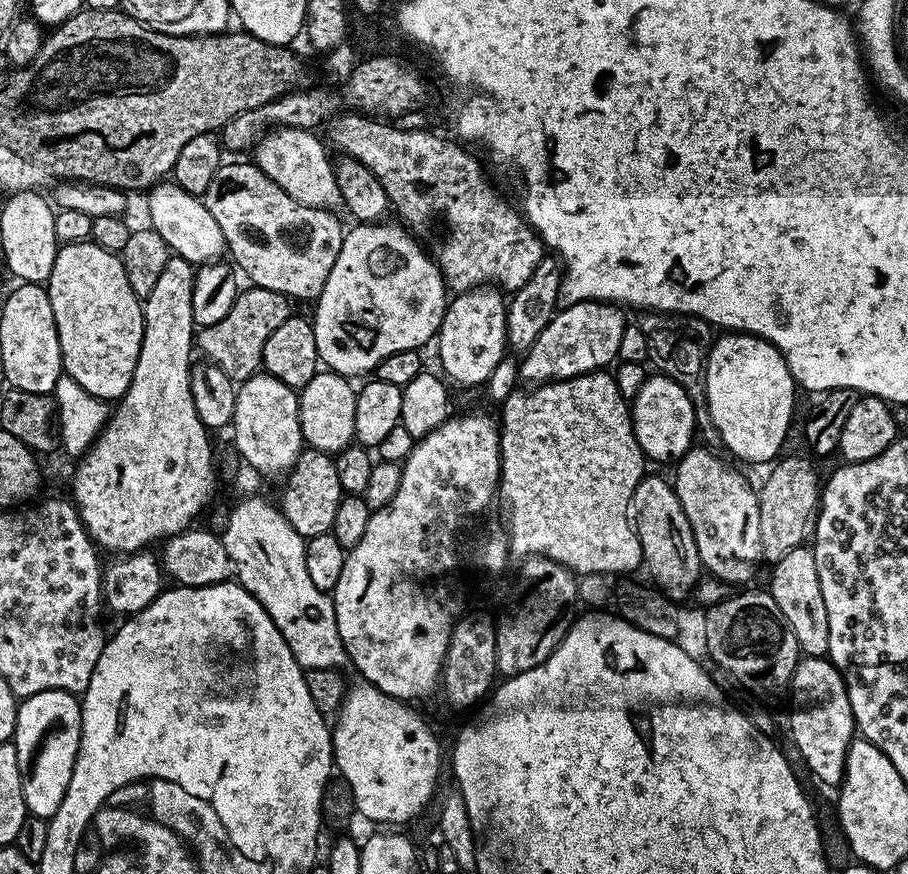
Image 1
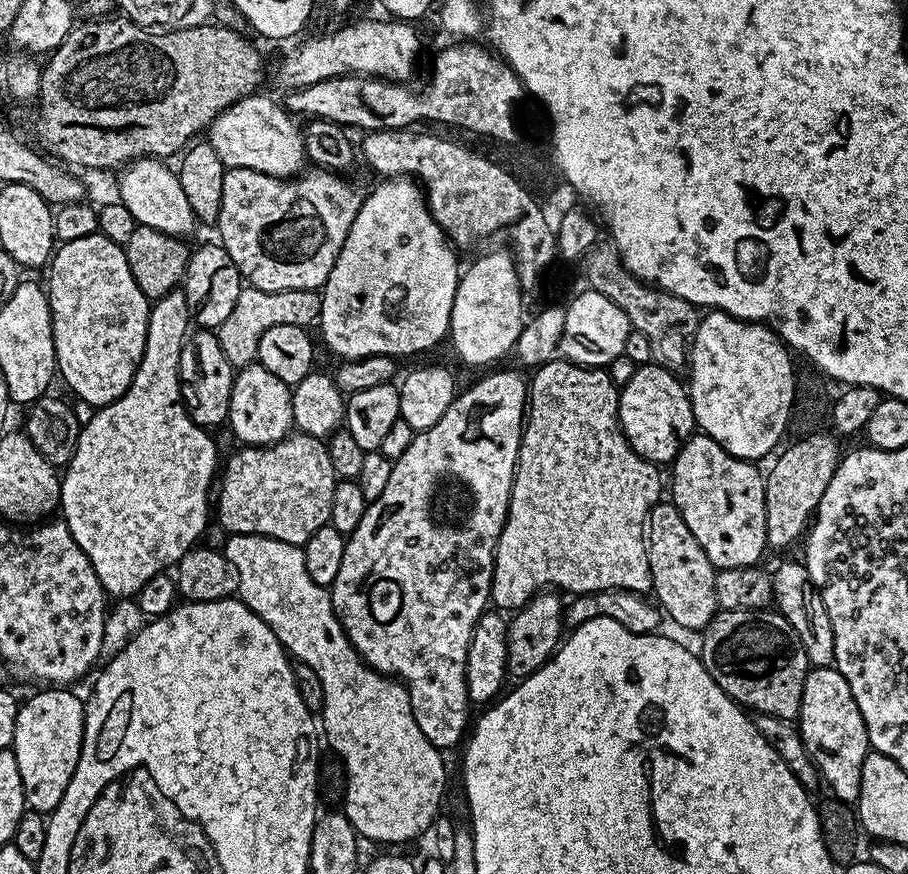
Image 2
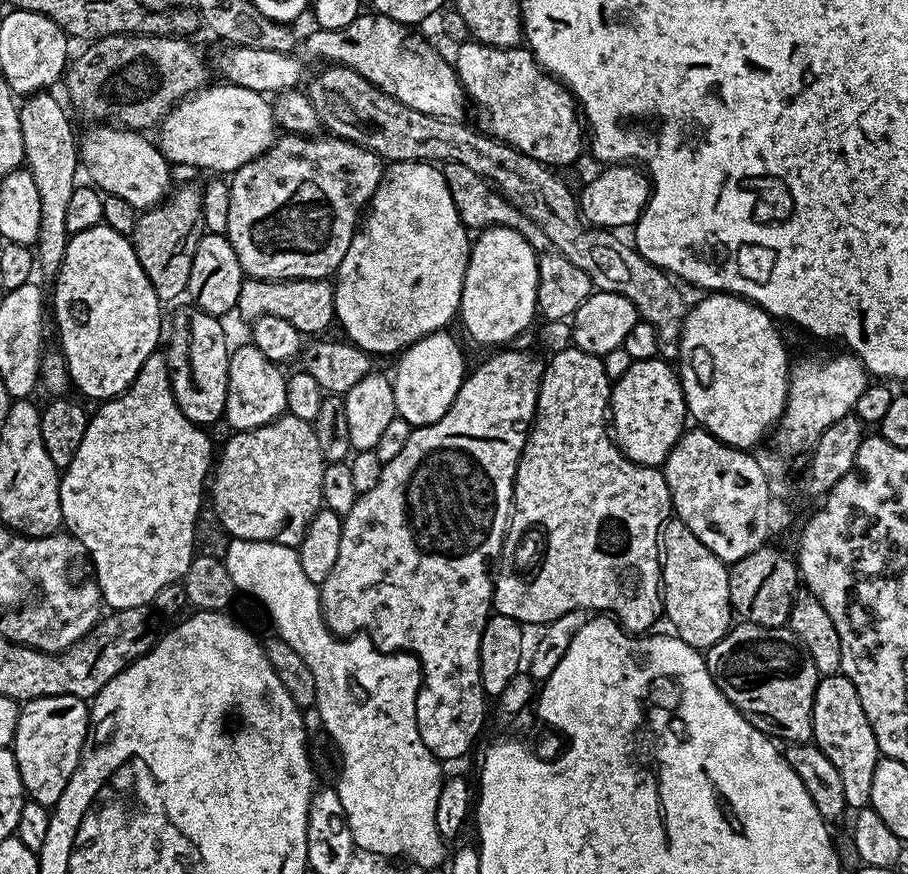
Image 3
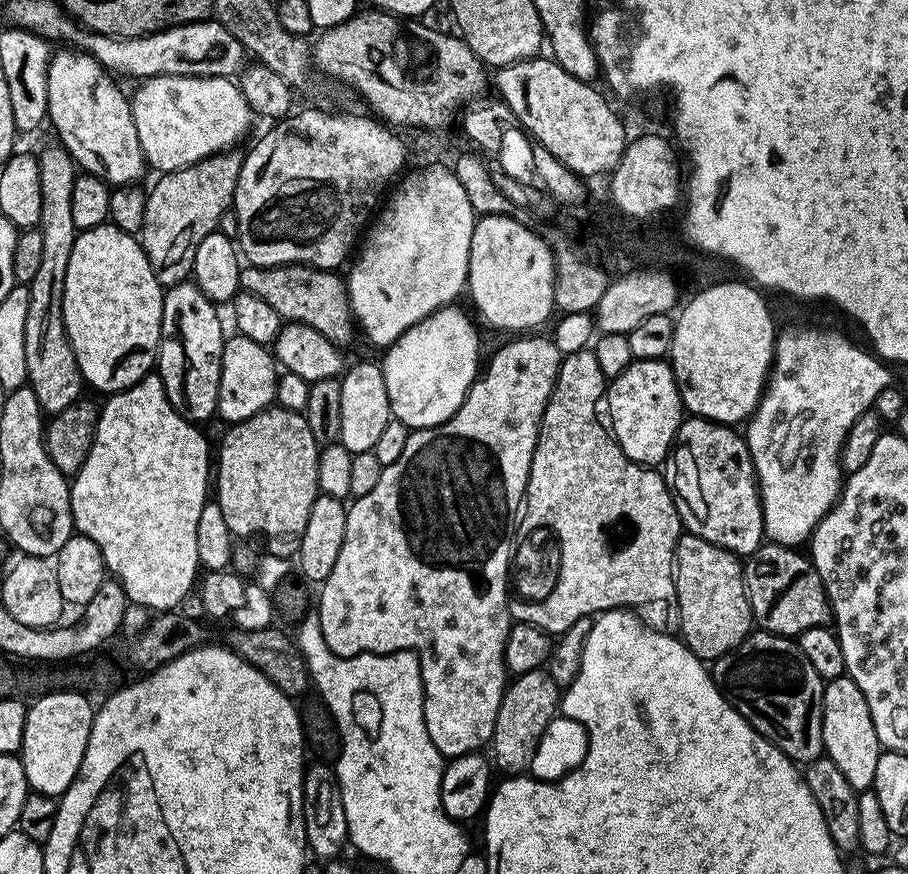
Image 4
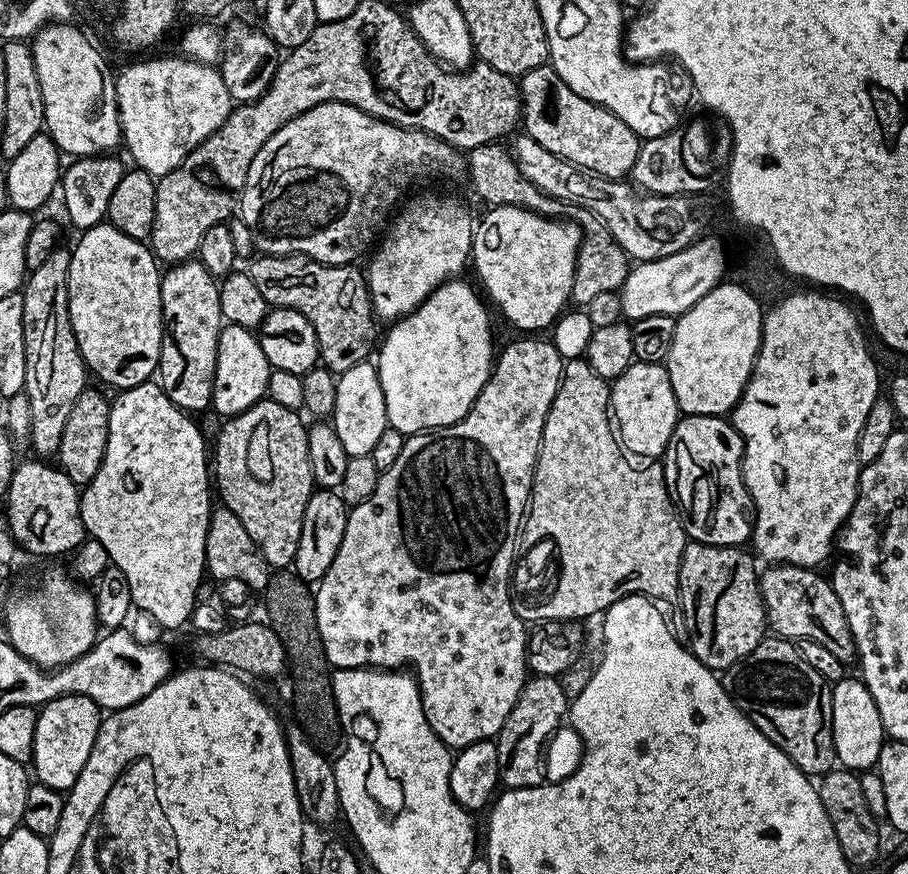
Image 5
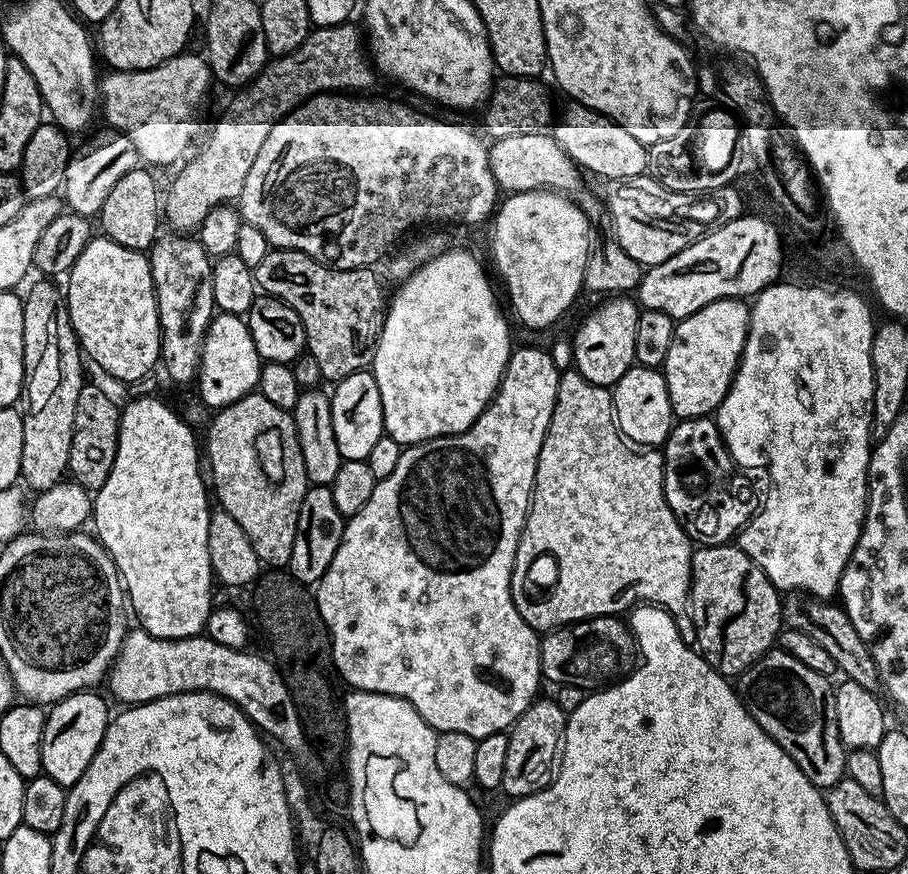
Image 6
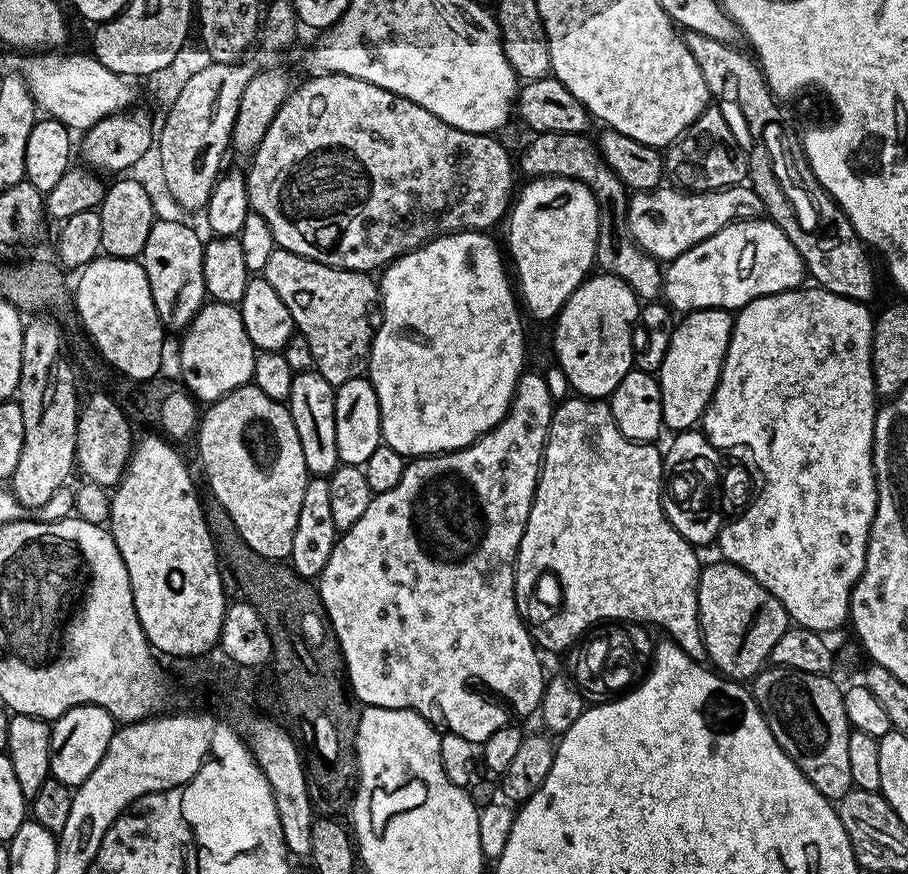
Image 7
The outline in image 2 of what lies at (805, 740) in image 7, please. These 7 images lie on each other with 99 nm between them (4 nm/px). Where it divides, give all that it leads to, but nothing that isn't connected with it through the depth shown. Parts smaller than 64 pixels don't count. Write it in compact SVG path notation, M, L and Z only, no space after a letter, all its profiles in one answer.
M767 607L729 608L717 611L702 633L704 645L699 658L710 678L722 686L729 698L753 713L791 722L799 717L802 686L810 665L802 638L785 616Z

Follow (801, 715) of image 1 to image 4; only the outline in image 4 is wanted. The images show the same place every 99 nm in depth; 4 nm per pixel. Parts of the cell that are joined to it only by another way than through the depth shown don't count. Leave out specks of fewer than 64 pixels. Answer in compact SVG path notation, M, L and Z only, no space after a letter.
M847 674L827 681L822 698L822 738L826 756L845 775L857 794L869 791L874 782L874 770L878 770L881 754L880 739L874 730L874 718L870 718L870 706L862 698L855 682Z

